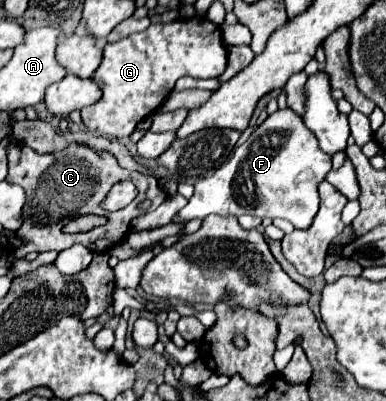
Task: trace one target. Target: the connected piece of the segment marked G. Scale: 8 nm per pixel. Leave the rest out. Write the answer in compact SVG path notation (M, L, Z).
M191 17L191 19L177 19L167 25L151 25L147 31L135 33L119 43L105 45L103 61L99 69L93 73L93 81L101 87L103 97L93 107L85 107L81 111L83 123L93 135L101 135L101 137L107 135L115 139L129 137L141 119L145 119L147 115L155 113L157 107L161 107L161 103L167 99L167 95L171 93L179 77L191 75L201 79L207 79L207 77L213 79L213 77L219 77L225 71L225 67L227 67L227 49L221 37L221 27L211 23L209 19Z

